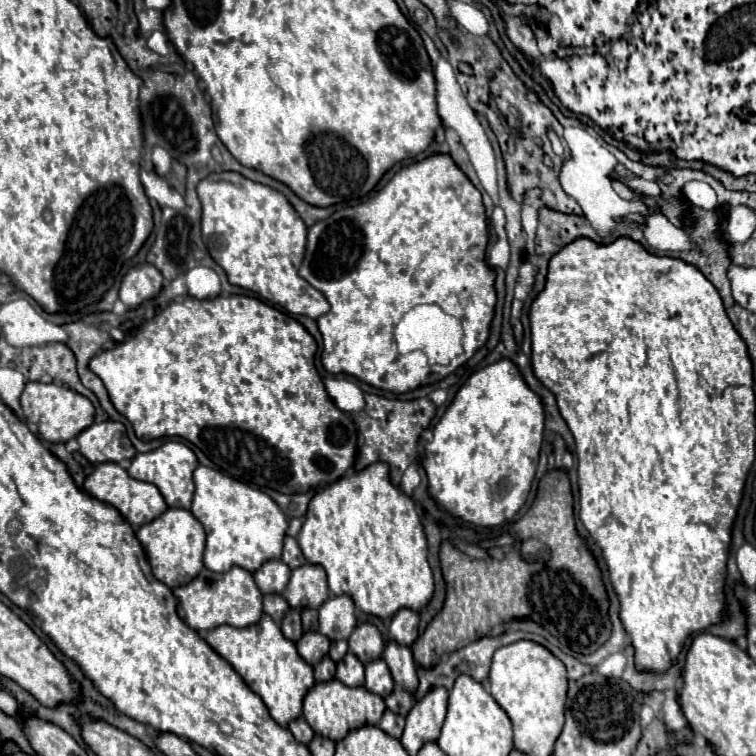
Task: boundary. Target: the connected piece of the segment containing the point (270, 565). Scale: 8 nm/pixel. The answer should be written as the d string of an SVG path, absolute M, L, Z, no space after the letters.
M268 560L254 572L254 580L264 594L282 594L284 586L288 584L288 578L290 568L282 560Z

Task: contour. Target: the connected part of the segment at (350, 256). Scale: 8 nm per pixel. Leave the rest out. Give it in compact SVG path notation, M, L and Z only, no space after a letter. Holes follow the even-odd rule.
M432 154L420 162L402 166L372 198L356 206L338 208L330 218L316 222L308 230L308 246L300 276L320 290L332 306L328 314L322 314L316 320L324 338L322 366L330 374L350 374L374 388L394 394L414 390L420 384L430 384L424 380L438 382L454 372L480 346L484 346L490 336L496 304L496 274L486 262L488 236L488 216L482 204L482 194L456 166L450 154ZM418 304L438 304L462 322L464 354L452 364L440 366L440 372L432 372L434 368L420 352L406 356L396 354L396 322L400 322L400 318Z

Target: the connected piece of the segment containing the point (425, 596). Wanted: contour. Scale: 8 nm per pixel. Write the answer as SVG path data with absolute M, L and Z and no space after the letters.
M376 462L352 476L342 476L334 484L322 488L308 506L298 544L308 562L320 564L328 574L328 588L334 596L352 596L356 608L378 618L392 618L400 608L420 610L434 592L434 578L428 566L428 542L410 496L390 482L386 462Z

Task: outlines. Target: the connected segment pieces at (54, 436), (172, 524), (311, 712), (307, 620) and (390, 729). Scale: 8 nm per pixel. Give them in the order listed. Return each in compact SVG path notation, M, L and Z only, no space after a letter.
M26 382L24 392L20 396L20 406L24 410L28 424L34 426L42 438L46 438L48 442L54 442L54 444L76 438L84 428L88 428L94 422L92 402L86 396L82 396L70 388L58 386L58 384Z
M168 508L164 514L154 518L152 522L142 524L136 536L146 550L146 558L150 562L154 578L164 582L170 588L188 584L204 568L202 552L206 544L206 532L204 532L204 526L198 522L198 518L190 510Z
M332 678L328 682L316 682L308 694L304 696L304 708L302 714L306 718L306 722L312 726L312 730L316 734L324 734L326 738L332 738L334 742L338 742L340 738L344 738L344 734L348 734L348 730L362 726L362 724L378 724L380 714L386 710L382 696L372 694L370 690L366 690L364 686L356 686L350 688L346 684L342 684L340 680Z
M314 608L302 610L302 626L304 630L318 630L318 610Z
M386 710L380 724L378 724L386 734L394 736L394 738L400 738L402 730L404 730L404 716L392 712L392 710Z

